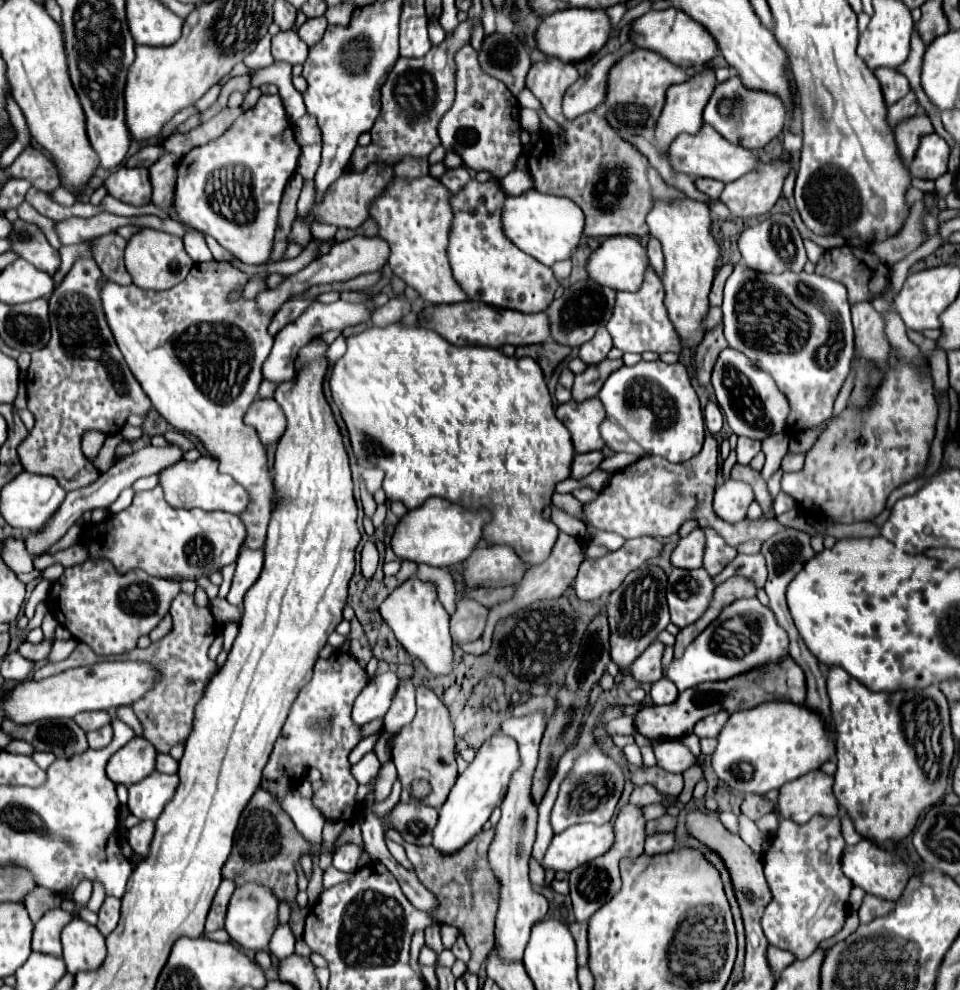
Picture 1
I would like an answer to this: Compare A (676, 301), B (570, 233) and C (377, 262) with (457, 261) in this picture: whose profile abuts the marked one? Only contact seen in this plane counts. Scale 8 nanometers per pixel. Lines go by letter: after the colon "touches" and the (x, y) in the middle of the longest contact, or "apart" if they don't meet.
A: apart
B: touches (514, 243)
C: apart

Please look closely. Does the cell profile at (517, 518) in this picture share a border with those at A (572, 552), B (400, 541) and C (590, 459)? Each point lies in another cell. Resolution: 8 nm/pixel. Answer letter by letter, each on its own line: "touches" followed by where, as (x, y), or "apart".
A: touches (549, 554)
B: touches (459, 505)
C: touches (571, 465)

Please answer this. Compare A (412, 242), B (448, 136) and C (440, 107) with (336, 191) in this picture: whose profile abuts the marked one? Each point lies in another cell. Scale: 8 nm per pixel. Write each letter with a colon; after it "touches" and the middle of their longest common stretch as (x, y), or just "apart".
A: touches (378, 195)
B: apart
C: touches (369, 164)

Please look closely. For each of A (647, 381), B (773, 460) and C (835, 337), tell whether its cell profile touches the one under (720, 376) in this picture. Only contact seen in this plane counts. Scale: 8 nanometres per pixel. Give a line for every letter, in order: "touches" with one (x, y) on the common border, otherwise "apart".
A: apart
B: touches (773, 434)
C: touches (771, 379)

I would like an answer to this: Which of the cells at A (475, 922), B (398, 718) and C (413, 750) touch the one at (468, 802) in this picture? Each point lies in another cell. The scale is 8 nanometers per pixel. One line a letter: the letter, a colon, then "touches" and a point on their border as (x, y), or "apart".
A: touches (457, 850)
B: apart
C: touches (449, 792)

